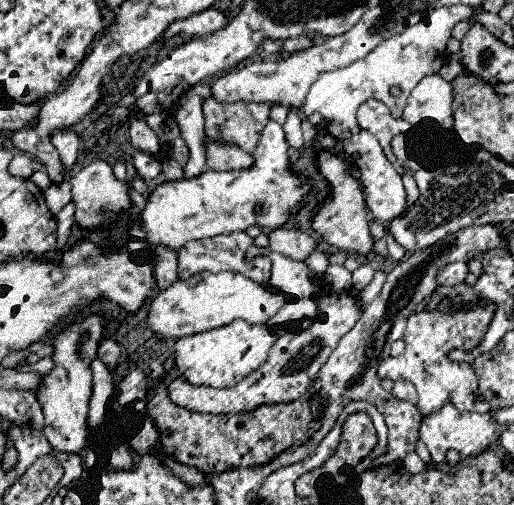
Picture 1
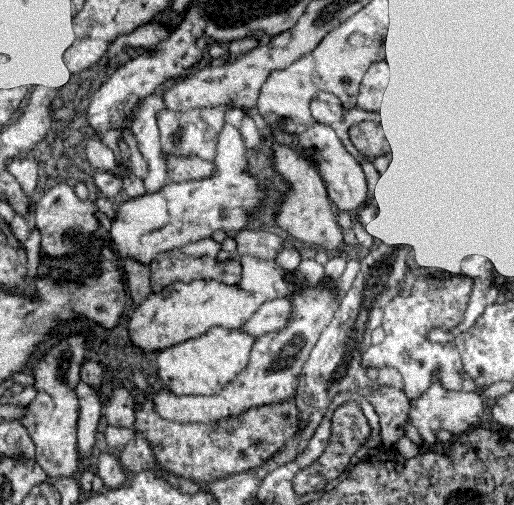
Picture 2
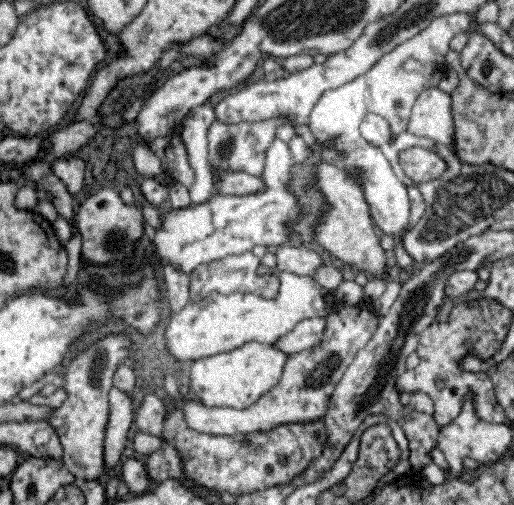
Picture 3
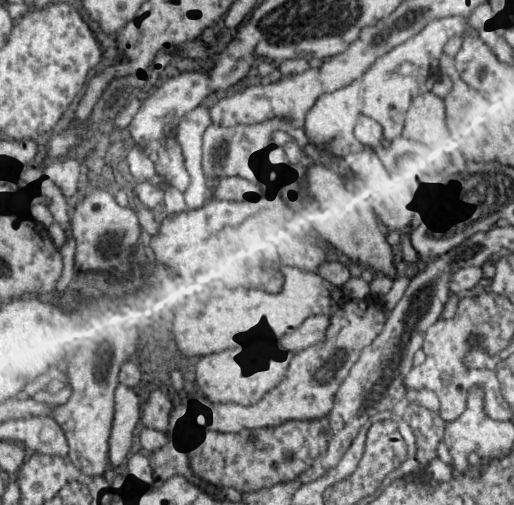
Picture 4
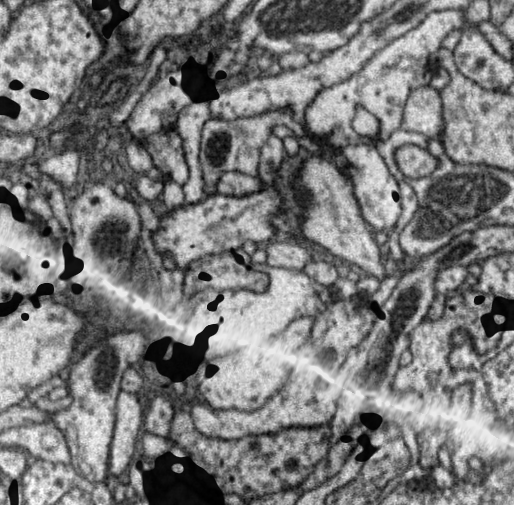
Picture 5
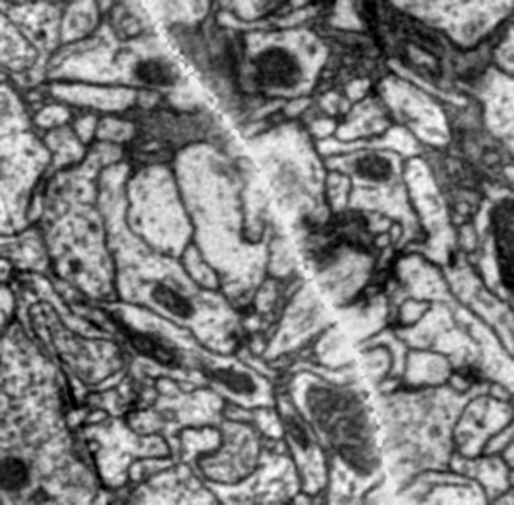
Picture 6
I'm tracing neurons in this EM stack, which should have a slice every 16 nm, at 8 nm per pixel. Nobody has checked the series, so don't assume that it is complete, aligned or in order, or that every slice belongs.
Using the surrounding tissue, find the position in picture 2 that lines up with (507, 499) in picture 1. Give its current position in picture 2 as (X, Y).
(504, 473)

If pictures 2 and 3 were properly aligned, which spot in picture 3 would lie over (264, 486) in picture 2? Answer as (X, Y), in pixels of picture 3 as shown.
(289, 503)

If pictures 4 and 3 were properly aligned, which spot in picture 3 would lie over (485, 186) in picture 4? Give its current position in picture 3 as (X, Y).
(479, 190)

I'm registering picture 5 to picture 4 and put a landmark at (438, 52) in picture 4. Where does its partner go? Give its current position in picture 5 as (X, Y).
(436, 46)

